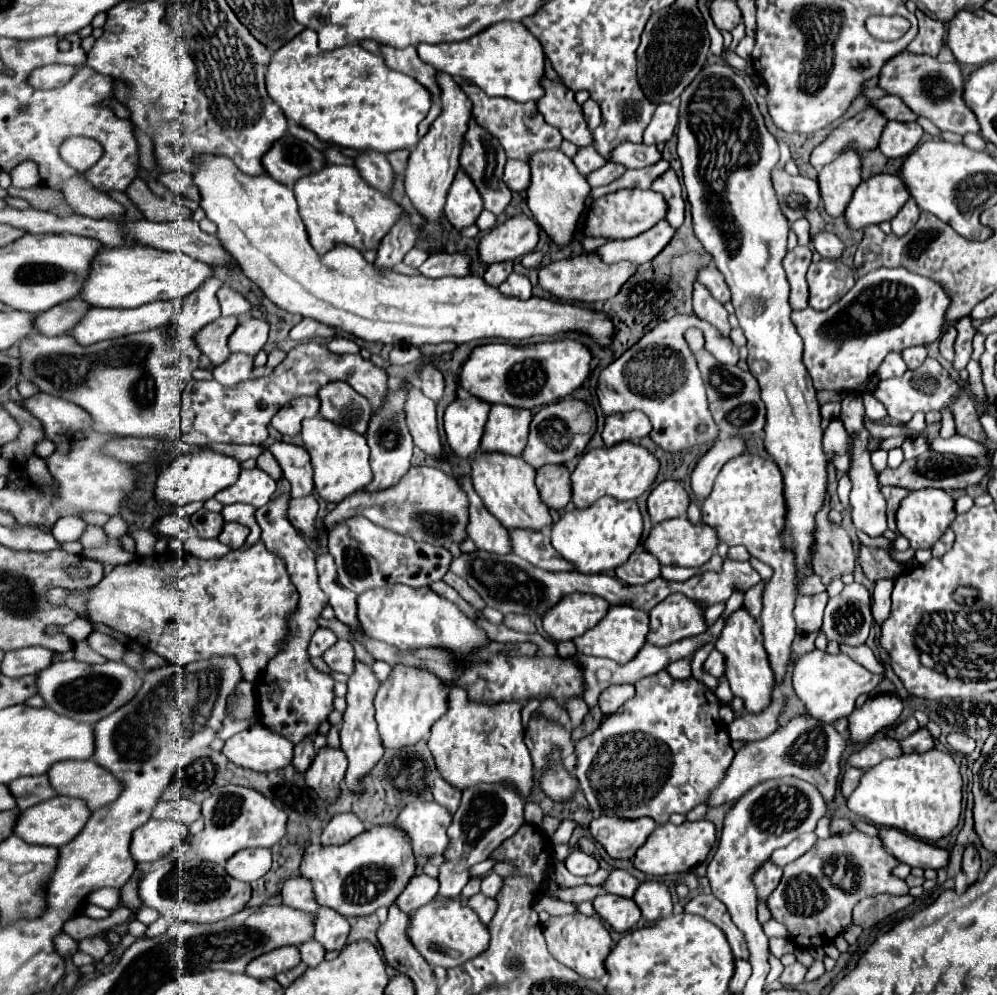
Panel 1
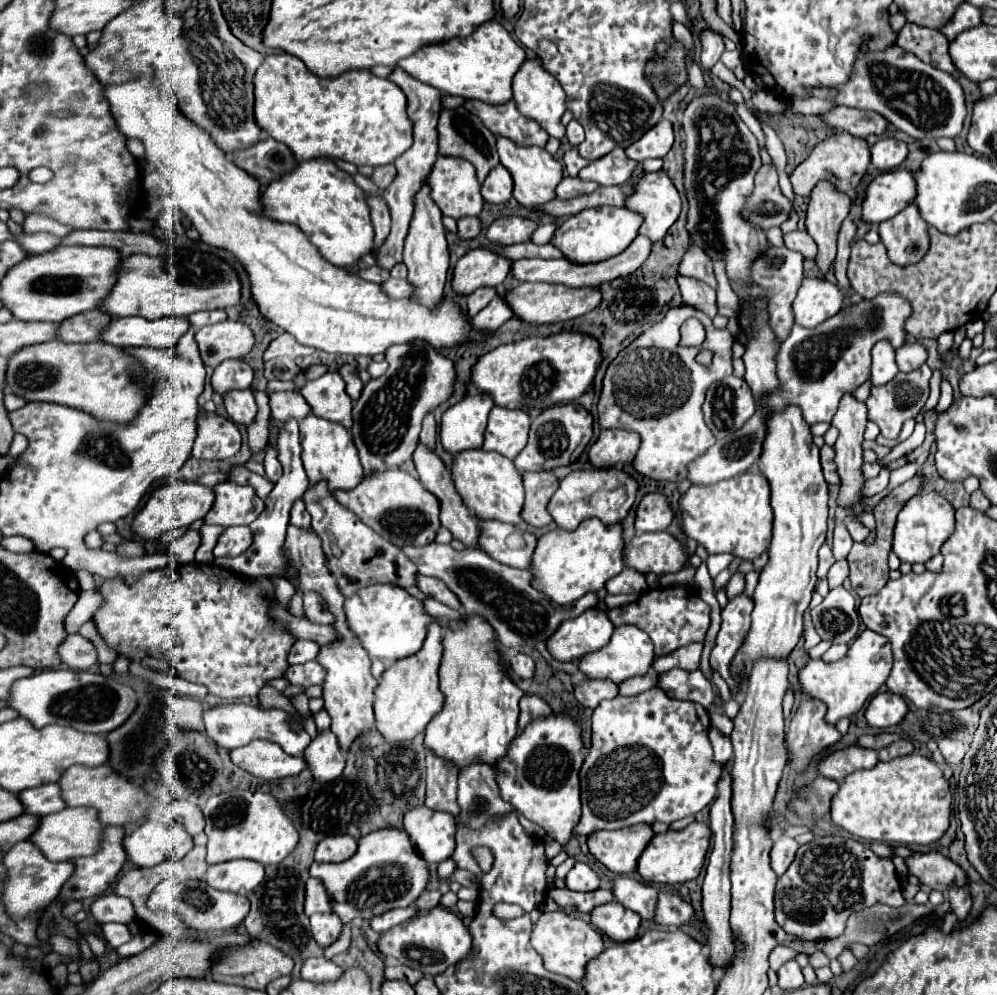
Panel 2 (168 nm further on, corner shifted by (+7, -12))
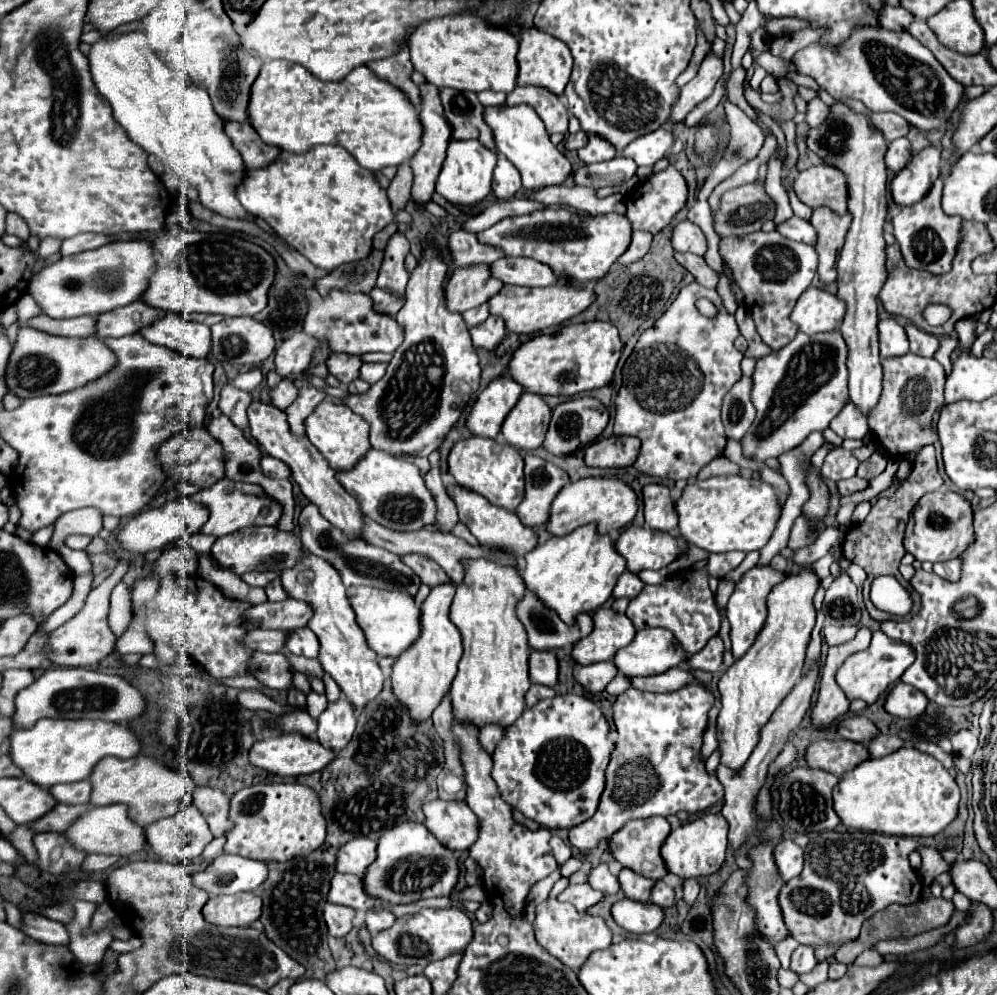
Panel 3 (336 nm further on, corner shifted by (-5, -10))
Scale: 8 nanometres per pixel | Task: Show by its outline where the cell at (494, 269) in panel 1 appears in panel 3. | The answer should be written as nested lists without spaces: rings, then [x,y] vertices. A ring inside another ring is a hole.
[[[486,304],[462,314],[462,318],[464,318],[464,322],[466,322],[468,326],[478,326],[478,324],[482,324],[488,316],[490,316],[490,314],[488,314],[488,310],[486,310]]]

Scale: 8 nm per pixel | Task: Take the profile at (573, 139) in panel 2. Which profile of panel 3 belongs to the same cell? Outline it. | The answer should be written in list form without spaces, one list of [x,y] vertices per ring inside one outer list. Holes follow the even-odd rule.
[[[578,132],[578,134],[568,134],[566,136],[566,140],[564,140],[564,150],[566,152],[572,152],[572,150],[578,150],[578,148],[582,148],[582,146],[586,146],[586,132]]]

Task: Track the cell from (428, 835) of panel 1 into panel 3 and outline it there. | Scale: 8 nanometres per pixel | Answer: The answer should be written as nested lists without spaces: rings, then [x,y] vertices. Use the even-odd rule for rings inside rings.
[[[432,800],[424,804],[426,828],[442,842],[442,846],[462,852],[478,838],[478,818],[466,802]]]

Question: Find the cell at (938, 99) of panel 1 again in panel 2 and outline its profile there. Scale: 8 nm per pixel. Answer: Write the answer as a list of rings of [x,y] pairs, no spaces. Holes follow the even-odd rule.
[[[888,48],[886,52],[868,52],[860,56],[858,68],[854,72],[854,78],[850,78],[850,84],[836,86],[840,90],[838,98],[834,98],[836,104],[842,106],[852,106],[860,110],[872,110],[882,114],[894,128],[906,132],[912,138],[956,138],[962,132],[964,118],[966,118],[966,106],[964,106],[964,92],[958,80],[952,74],[946,74],[916,56],[910,56],[908,52],[902,52],[902,48]]]

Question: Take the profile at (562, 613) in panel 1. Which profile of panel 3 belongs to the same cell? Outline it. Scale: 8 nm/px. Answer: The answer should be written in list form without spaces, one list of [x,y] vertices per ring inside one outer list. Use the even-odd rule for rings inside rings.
[[[612,608],[594,612],[594,630],[590,636],[574,644],[572,656],[578,664],[608,662],[614,654],[628,646],[636,636],[636,628],[626,614],[618,614]]]

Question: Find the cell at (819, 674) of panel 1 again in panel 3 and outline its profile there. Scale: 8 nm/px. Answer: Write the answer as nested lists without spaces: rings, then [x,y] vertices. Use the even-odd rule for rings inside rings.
[[[874,632],[872,636],[872,642],[866,650],[858,652],[858,654],[852,654],[844,664],[842,668],[838,670],[836,674],[836,682],[842,686],[842,690],[846,692],[846,696],[850,700],[854,698],[862,698],[864,702],[868,704],[874,704],[878,700],[878,696],[888,688],[892,686],[894,682],[900,680],[900,676],[904,674],[904,670],[916,660],[916,654],[914,654],[914,648],[910,644],[904,644],[904,642],[896,642],[892,638],[888,638],[884,632]]]

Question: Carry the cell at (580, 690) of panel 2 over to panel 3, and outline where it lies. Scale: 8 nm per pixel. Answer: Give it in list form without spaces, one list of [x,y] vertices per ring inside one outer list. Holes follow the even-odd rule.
[[[598,662],[598,664],[576,664],[574,666],[574,678],[588,690],[588,692],[602,692],[606,684],[618,674],[618,668],[614,662]]]

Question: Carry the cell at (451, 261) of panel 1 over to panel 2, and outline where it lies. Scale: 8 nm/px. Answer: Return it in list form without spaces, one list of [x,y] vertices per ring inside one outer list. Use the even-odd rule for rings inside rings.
[[[390,278],[388,282],[384,282],[382,288],[384,288],[390,296],[394,296],[394,298],[408,298],[410,292],[414,290],[414,288],[410,286],[410,282],[406,282],[406,280],[396,280],[396,278]]]

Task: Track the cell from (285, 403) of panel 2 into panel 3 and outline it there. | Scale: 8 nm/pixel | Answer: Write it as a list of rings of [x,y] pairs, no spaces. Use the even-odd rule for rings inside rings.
[[[282,380],[274,388],[270,388],[270,402],[280,410],[286,410],[296,396],[298,396],[298,388],[292,384],[292,380]]]

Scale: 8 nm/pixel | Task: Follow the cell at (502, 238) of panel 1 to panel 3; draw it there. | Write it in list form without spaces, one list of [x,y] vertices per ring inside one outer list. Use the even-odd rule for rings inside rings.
[[[468,266],[452,272],[448,284],[444,286],[446,308],[450,312],[466,312],[470,308],[482,306],[488,302],[500,288],[502,282],[494,282],[490,274],[486,274],[490,266]]]

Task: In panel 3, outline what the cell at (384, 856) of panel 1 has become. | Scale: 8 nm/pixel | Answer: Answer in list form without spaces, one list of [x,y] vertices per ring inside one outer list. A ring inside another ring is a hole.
[[[402,822],[390,828],[378,842],[378,858],[362,878],[366,890],[390,904],[410,904],[422,898],[448,896],[460,876],[460,864],[452,850],[442,846],[432,832],[418,822]]]

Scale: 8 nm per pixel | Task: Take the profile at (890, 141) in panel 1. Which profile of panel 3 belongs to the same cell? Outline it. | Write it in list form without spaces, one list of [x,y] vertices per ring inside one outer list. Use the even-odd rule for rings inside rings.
[[[898,138],[898,140],[890,142],[888,152],[886,152],[888,170],[892,170],[894,174],[900,172],[908,164],[910,158],[912,158],[912,152],[910,152],[910,142],[906,138]]]

